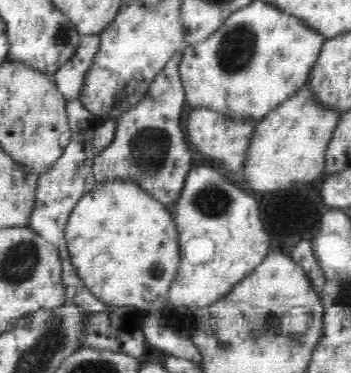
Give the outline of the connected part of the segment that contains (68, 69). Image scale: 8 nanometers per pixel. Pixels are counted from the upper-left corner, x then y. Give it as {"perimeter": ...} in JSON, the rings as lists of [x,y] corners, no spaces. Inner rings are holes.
{"perimeter":[[[83,35],[73,58],[60,66],[52,78],[66,101],[78,99],[83,92],[85,74],[99,52],[99,35]]]}

